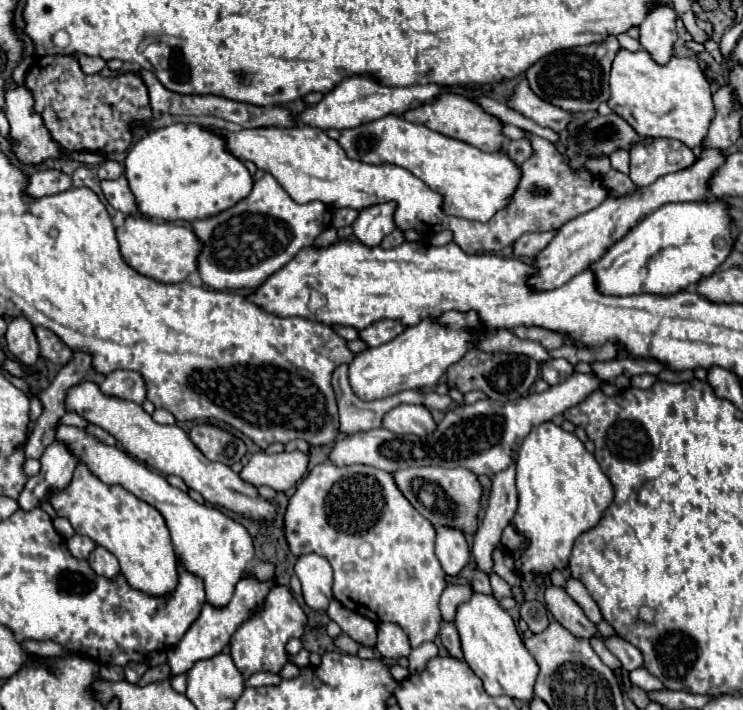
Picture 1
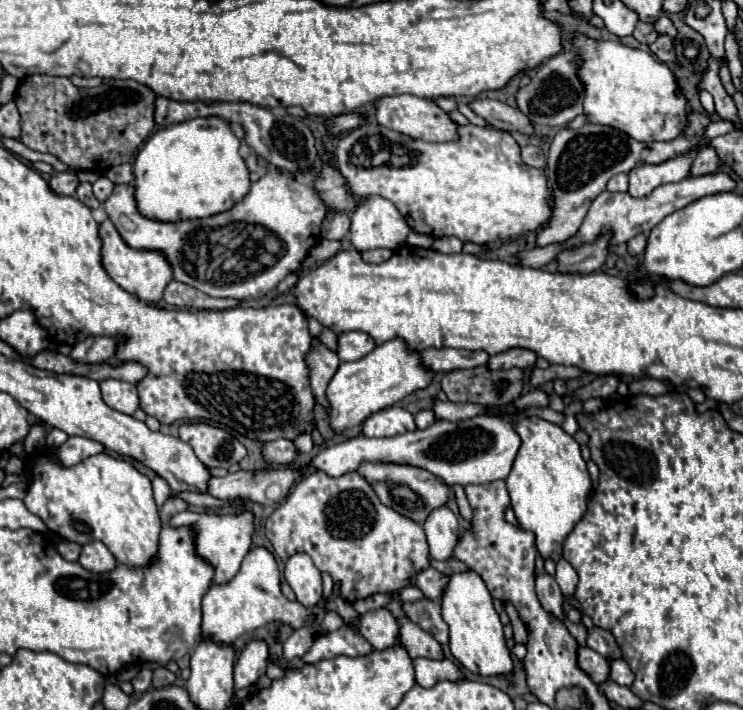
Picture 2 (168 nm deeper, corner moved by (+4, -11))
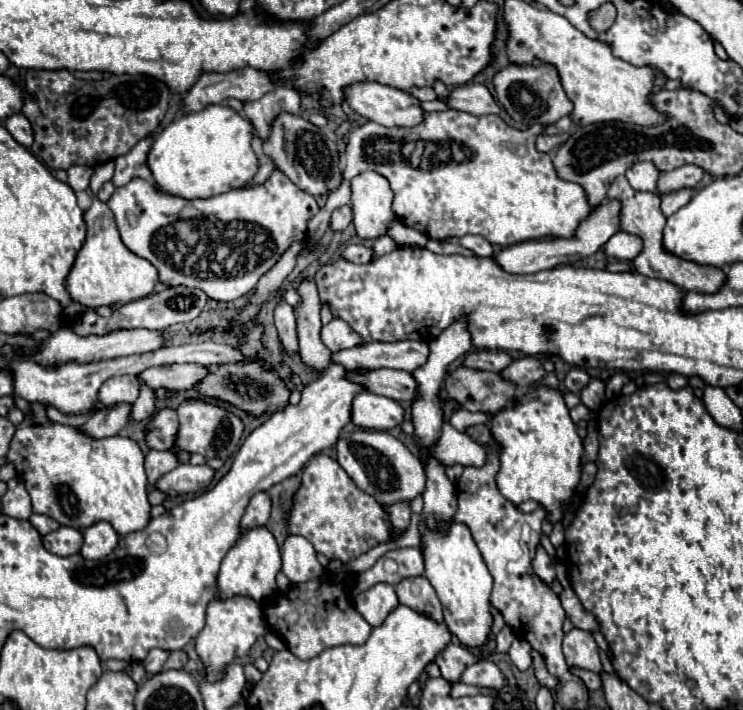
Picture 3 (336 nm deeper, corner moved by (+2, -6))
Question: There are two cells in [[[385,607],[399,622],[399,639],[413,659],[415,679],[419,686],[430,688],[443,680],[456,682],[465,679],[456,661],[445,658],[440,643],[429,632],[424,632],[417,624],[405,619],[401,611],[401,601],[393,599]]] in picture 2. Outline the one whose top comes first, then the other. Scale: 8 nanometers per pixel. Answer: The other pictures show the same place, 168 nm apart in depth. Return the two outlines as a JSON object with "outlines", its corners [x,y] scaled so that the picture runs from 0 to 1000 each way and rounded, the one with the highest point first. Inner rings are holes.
{"outlines":[[[[529,844],[525,851],[518,852],[538,880],[537,900],[540,907],[548,913],[555,928],[571,927],[576,930],[598,930],[598,914],[577,890],[571,890],[561,879],[545,872],[540,861],[540,846]]],[[[559,927],[556,935],[560,961],[569,969],[579,969],[596,958],[614,961],[626,956],[624,949],[619,946],[619,939],[608,927],[598,930]]]]}

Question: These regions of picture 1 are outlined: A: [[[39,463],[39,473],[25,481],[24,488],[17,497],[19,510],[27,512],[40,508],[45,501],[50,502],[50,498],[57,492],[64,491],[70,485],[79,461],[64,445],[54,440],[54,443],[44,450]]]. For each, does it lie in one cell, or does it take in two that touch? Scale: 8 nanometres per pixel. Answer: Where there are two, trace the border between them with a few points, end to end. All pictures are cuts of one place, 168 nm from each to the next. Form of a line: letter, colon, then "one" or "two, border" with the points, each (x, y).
A: one

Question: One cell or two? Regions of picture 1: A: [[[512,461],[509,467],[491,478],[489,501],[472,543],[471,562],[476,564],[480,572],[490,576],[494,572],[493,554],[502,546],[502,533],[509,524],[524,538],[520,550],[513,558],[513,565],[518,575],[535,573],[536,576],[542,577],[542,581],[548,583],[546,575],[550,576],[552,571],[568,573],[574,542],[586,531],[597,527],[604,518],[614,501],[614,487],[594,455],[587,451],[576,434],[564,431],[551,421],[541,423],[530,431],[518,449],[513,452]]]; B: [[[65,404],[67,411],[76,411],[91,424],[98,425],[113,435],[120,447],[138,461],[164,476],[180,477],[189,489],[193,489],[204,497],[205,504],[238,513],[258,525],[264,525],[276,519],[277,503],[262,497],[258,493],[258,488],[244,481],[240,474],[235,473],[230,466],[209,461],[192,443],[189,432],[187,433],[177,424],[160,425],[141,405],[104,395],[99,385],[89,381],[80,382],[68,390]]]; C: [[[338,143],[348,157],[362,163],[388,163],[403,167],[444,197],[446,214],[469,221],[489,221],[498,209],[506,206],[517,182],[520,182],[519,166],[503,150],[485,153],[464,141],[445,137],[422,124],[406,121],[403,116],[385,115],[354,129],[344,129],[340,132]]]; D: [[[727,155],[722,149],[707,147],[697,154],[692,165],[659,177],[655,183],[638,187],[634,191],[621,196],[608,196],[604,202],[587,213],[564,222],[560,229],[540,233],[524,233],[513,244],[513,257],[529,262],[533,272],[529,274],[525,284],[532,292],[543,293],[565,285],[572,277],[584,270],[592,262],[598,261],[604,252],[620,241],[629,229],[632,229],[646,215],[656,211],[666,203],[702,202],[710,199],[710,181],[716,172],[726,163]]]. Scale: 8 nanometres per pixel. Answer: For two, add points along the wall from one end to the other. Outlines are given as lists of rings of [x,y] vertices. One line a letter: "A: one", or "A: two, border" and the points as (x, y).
A: two, border (516, 451), (515, 487), (517, 506), (509, 524)
B: one
C: one
D: two, border (557, 230), (550, 240), (528, 261)

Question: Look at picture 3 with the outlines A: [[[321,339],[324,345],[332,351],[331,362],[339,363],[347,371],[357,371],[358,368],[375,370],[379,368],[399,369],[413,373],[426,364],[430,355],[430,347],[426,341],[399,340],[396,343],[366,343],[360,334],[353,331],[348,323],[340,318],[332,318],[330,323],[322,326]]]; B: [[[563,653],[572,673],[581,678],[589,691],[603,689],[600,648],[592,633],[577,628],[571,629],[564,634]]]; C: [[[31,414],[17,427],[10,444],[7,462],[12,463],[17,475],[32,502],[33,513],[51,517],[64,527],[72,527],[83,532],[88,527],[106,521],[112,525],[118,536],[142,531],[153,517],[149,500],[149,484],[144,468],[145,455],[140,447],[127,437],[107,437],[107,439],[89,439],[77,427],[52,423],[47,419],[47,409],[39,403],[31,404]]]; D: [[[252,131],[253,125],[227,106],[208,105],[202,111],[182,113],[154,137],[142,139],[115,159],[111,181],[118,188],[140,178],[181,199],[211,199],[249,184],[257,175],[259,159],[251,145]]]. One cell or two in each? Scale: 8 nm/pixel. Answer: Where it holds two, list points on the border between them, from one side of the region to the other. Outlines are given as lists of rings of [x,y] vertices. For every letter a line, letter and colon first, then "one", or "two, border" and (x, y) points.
A: two, border (364, 343), (338, 350), (333, 354)
B: two, border (571, 668), (592, 670), (600, 674)
C: one
D: two, border (153, 137), (146, 155), (147, 167), (153, 181)

